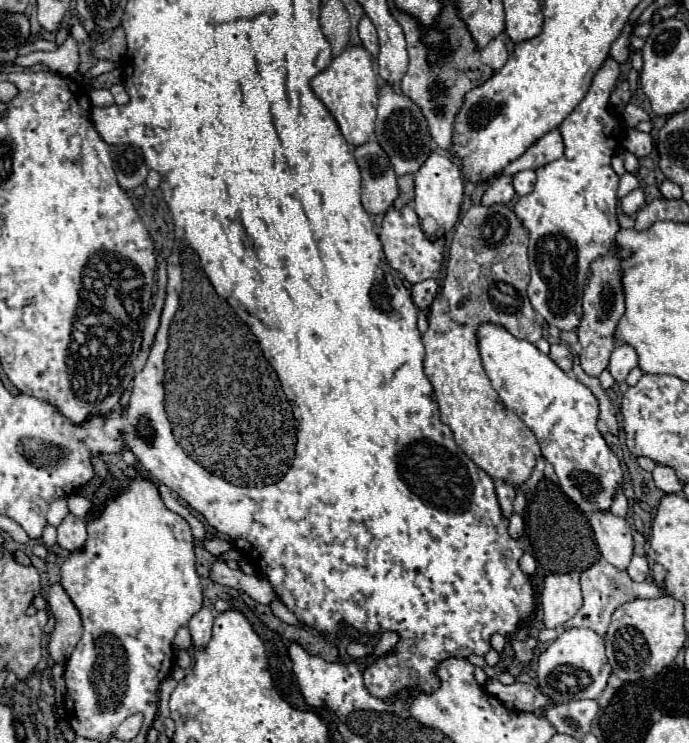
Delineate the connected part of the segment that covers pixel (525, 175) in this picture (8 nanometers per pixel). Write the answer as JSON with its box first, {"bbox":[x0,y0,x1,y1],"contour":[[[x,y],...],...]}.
{"bbox":[513,171,535,195],"contour":[[[519,171],[513,175],[513,187],[517,195],[529,195],[535,187],[535,171]]]}

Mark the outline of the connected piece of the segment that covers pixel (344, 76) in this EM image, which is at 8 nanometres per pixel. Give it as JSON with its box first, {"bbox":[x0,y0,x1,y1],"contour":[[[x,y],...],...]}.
{"bbox":[311,45,379,145],"contour":[[[347,45],[337,57],[333,57],[331,65],[317,73],[311,79],[313,93],[323,101],[323,105],[331,111],[339,129],[349,145],[363,145],[371,133],[375,131],[375,109],[379,101],[377,89],[377,73],[371,65],[371,55],[361,45]]]}

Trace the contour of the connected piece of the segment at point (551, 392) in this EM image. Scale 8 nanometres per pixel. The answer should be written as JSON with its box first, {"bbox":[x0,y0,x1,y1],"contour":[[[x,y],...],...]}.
{"bbox":[477,323,623,511],"contour":[[[483,323],[477,329],[477,341],[479,341],[479,353],[483,359],[483,367],[487,371],[487,377],[493,383],[493,389],[499,393],[499,399],[507,409],[511,409],[537,437],[541,445],[543,457],[553,463],[555,473],[559,477],[559,485],[565,491],[565,495],[581,509],[581,511],[607,511],[611,507],[613,495],[623,485],[623,471],[619,465],[619,459],[613,455],[613,451],[607,447],[603,435],[597,429],[597,415],[599,405],[593,393],[581,385],[575,377],[563,373],[549,355],[541,353],[533,343],[513,337],[505,327]]]}

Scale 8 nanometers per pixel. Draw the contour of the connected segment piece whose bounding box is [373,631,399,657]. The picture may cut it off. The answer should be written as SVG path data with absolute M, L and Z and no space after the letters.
M387 631L387 633L383 633L383 635L379 637L379 641L377 641L377 645L375 645L375 651L373 651L373 655L375 655L375 657L381 657L383 653L391 651L391 649L397 645L397 641L399 641L397 633L393 633L393 631Z

